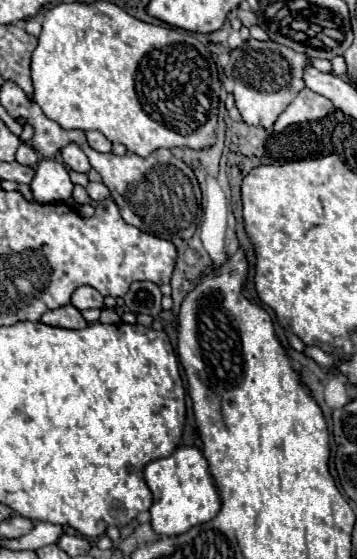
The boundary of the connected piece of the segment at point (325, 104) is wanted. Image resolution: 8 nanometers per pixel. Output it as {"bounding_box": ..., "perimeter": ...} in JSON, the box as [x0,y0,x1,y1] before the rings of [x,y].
{"bounding_box":[274,89,336,131],"perimeter":[[[302,89],[298,97],[290,103],[290,107],[280,115],[280,119],[274,123],[274,131],[284,131],[292,123],[306,123],[306,121],[318,121],[334,113],[336,107],[330,99],[310,91]]]}

